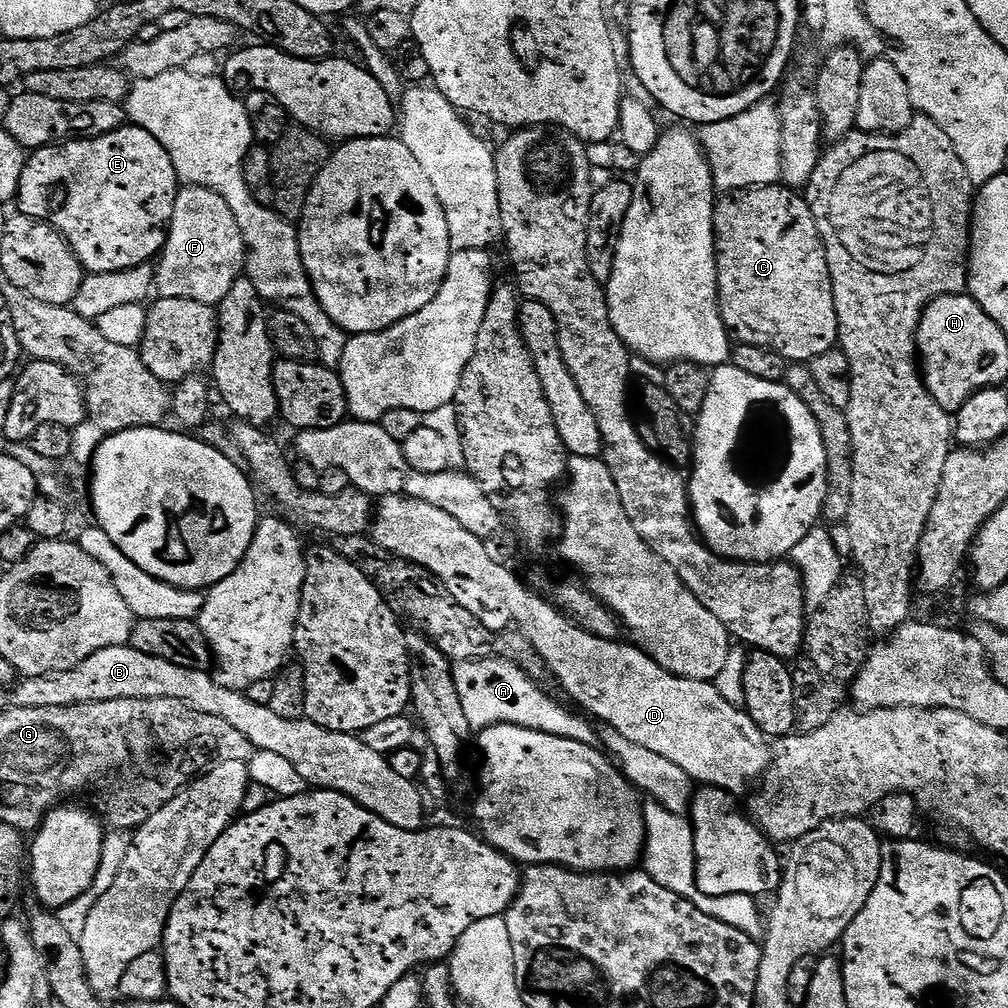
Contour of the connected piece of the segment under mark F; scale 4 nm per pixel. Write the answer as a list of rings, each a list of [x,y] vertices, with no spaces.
[[[189,184],[181,187],[176,193],[172,223],[168,226],[168,241],[155,265],[156,282],[154,292],[159,299],[186,298],[190,302],[202,302],[218,306],[226,294],[230,294],[230,286],[238,282],[246,272],[248,247],[244,244],[242,230],[238,230],[238,218],[234,218],[234,210],[218,194],[209,188]]]

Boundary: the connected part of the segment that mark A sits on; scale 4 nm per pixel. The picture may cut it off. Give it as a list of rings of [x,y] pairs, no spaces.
[[[461,660],[453,667],[452,673],[473,730],[483,730],[495,724],[520,724],[523,728],[570,738],[574,742],[597,743],[597,729],[592,729],[593,721],[587,715],[576,710],[568,712],[566,705],[559,704],[550,693],[543,692],[541,685],[512,660]]]

